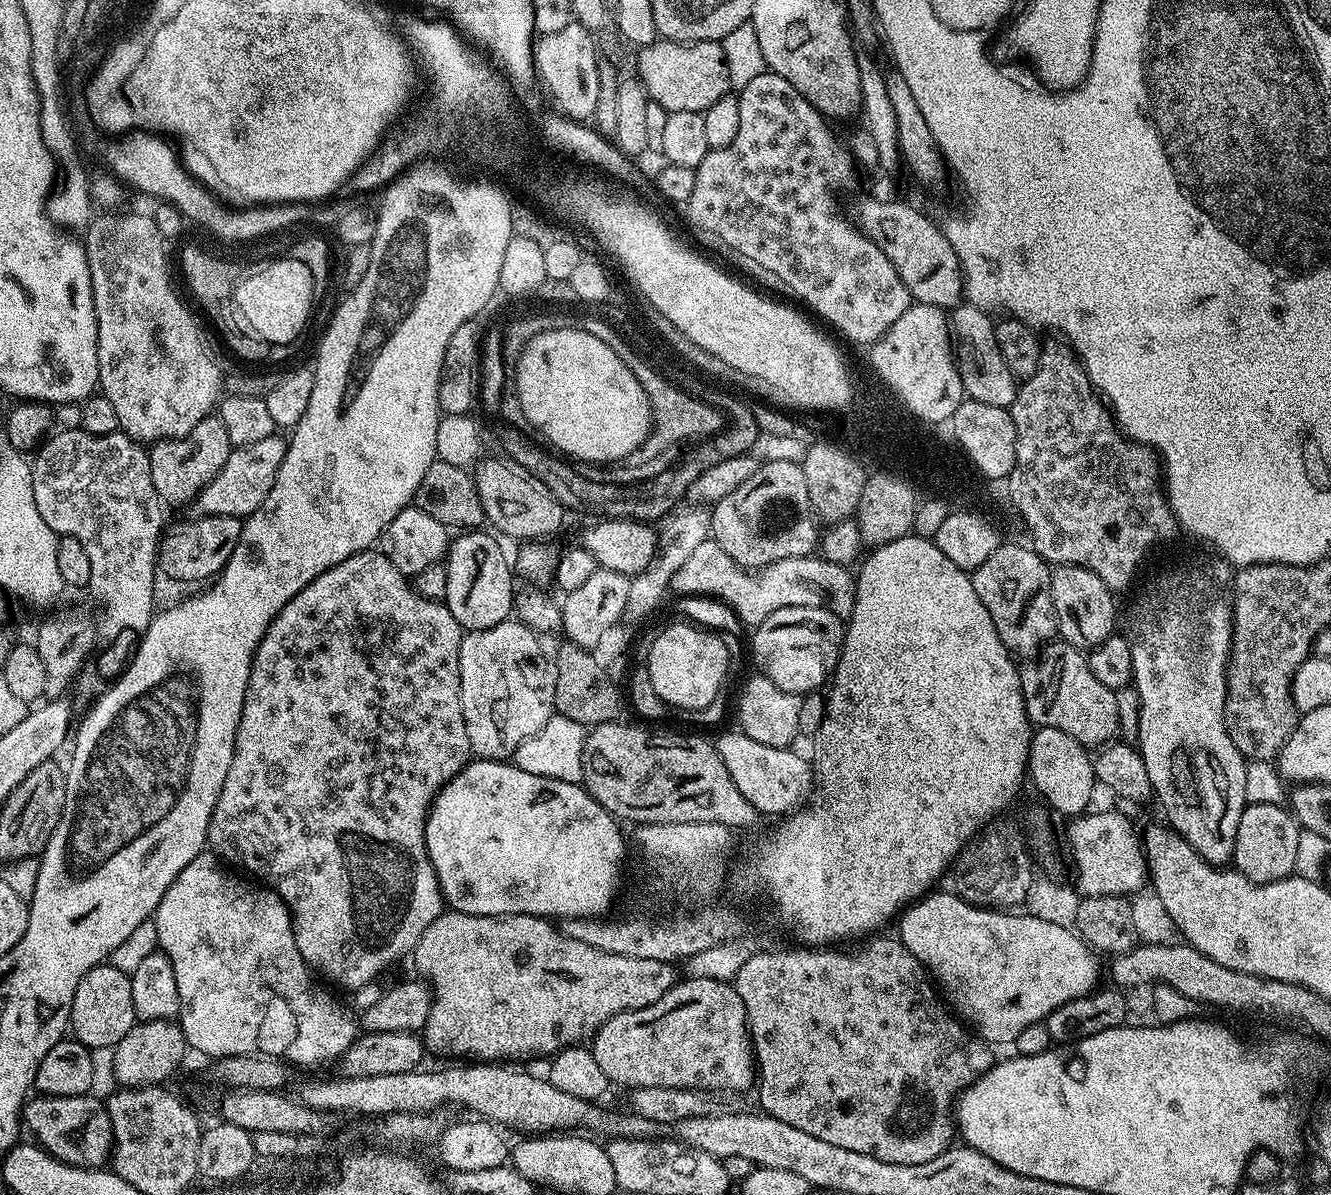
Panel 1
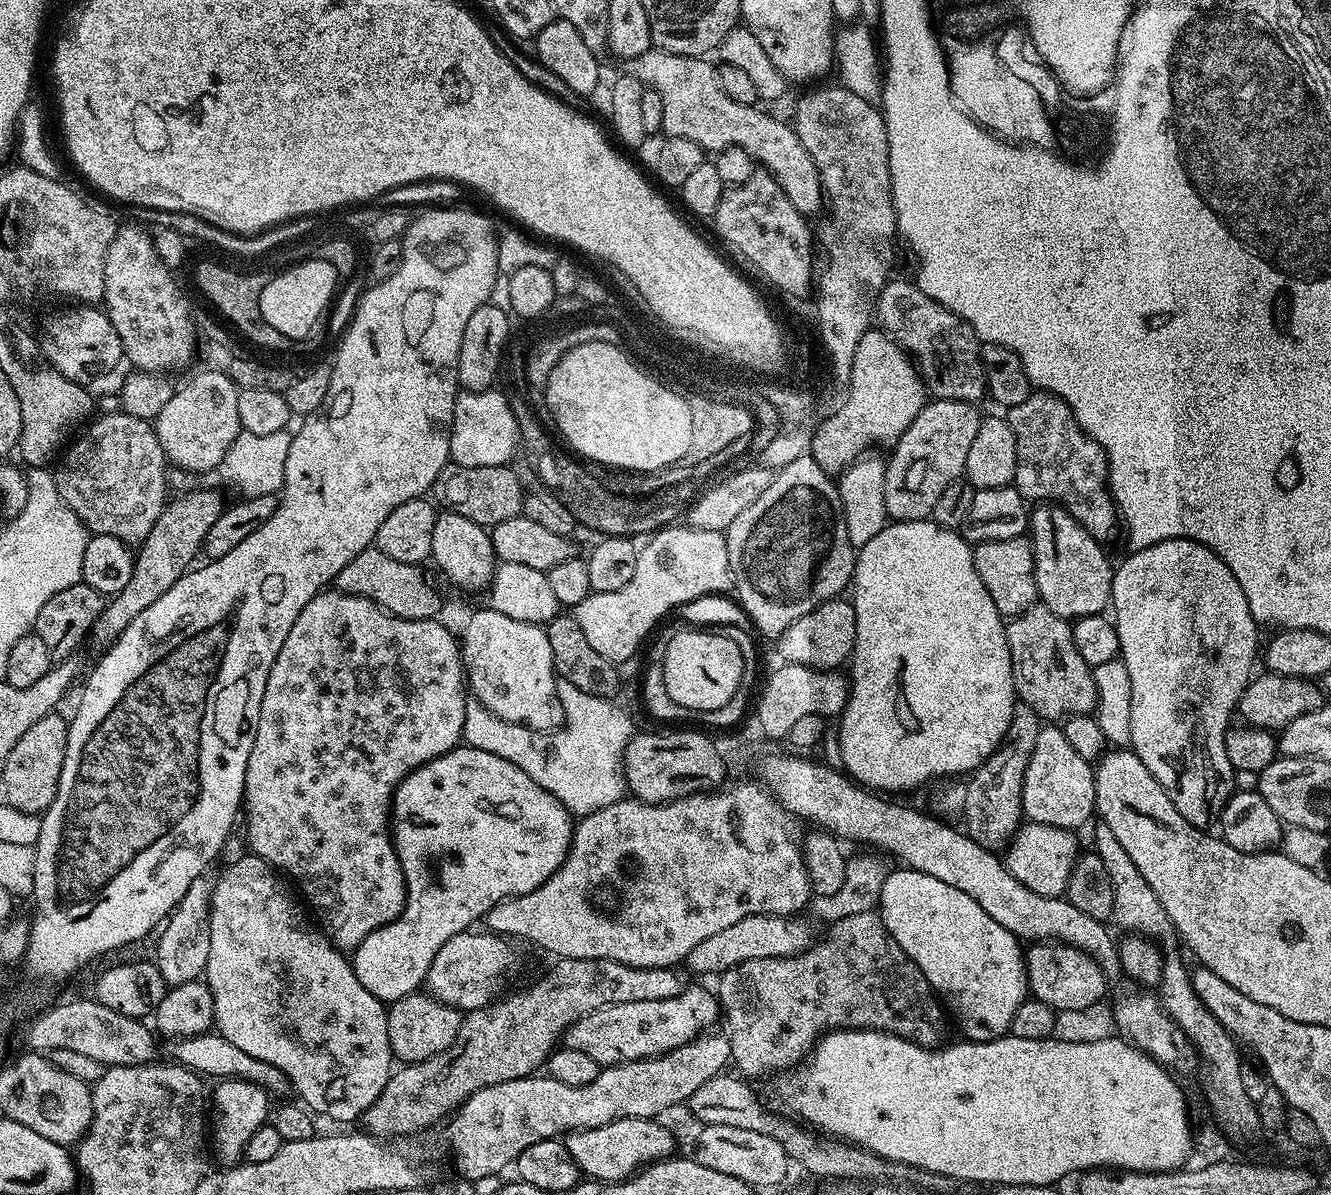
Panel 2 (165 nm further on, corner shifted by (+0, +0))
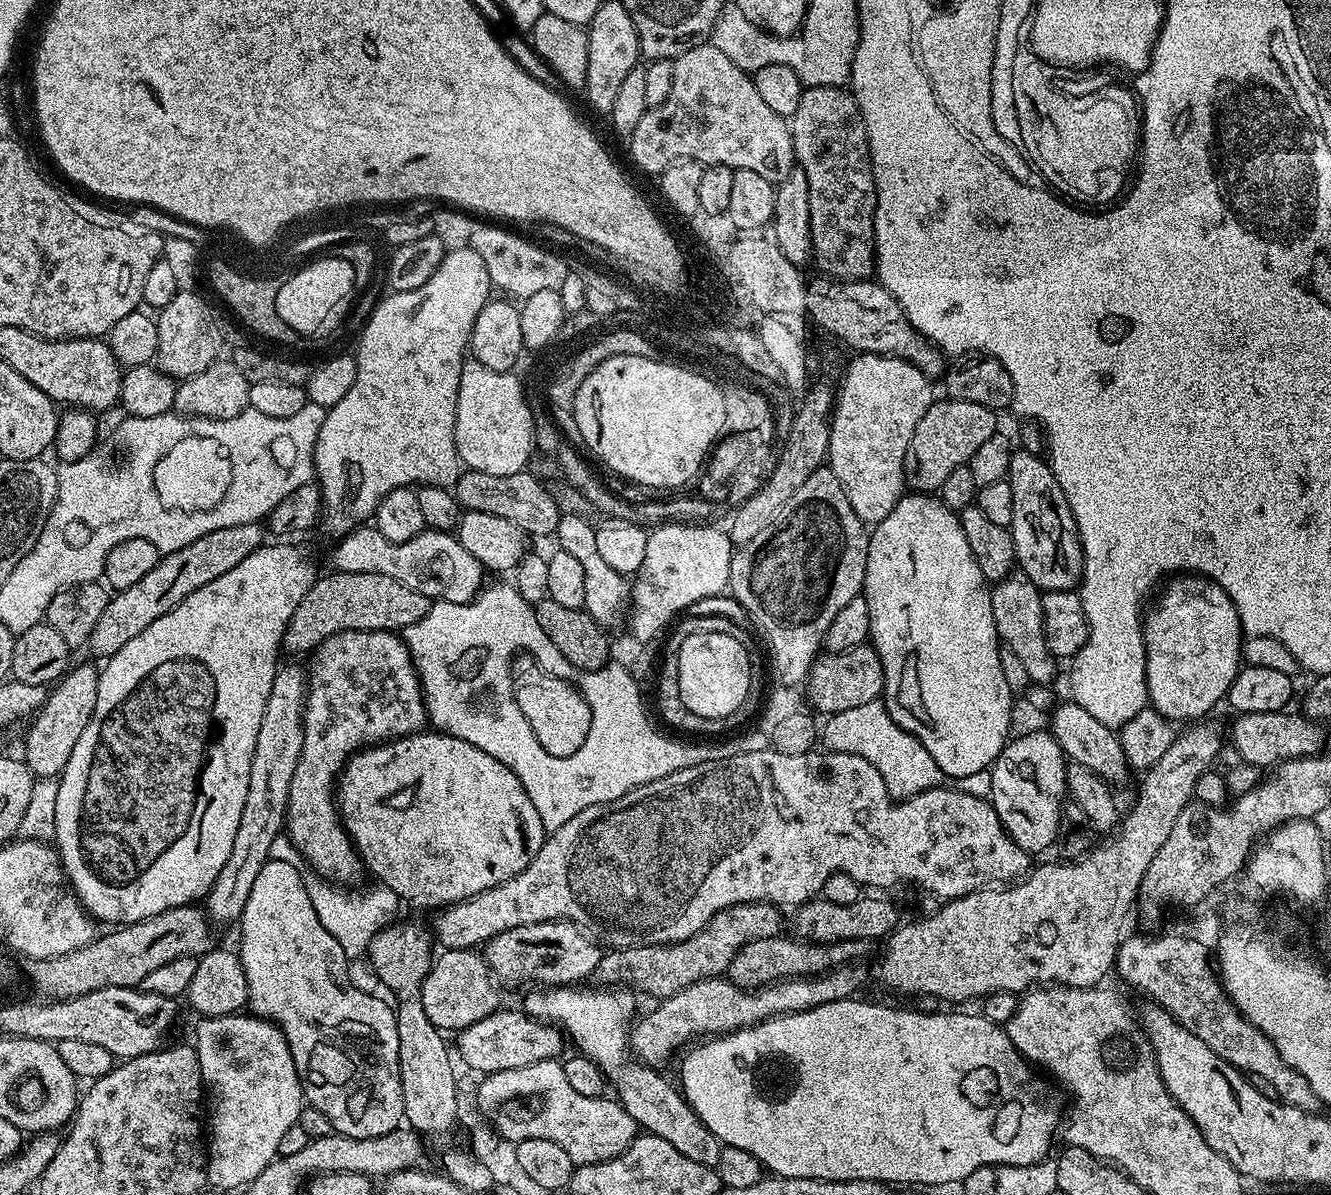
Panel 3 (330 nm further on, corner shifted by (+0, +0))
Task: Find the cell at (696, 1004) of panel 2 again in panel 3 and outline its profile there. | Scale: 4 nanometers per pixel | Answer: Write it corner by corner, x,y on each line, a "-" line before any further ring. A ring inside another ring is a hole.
497,1010
482,1022
474,1022
474,1026
466,1026
458,1033
454,1040
454,1048
464,1059
468,1068
473,1068
479,1074
497,1072
498,1070
518,1070
522,1066
534,1066
534,1062
546,1062
555,1060
561,1054
560,1051
566,1044
566,1036
559,1027
551,1023
545,1023
526,1013
523,1010
517,1012
504,1012

